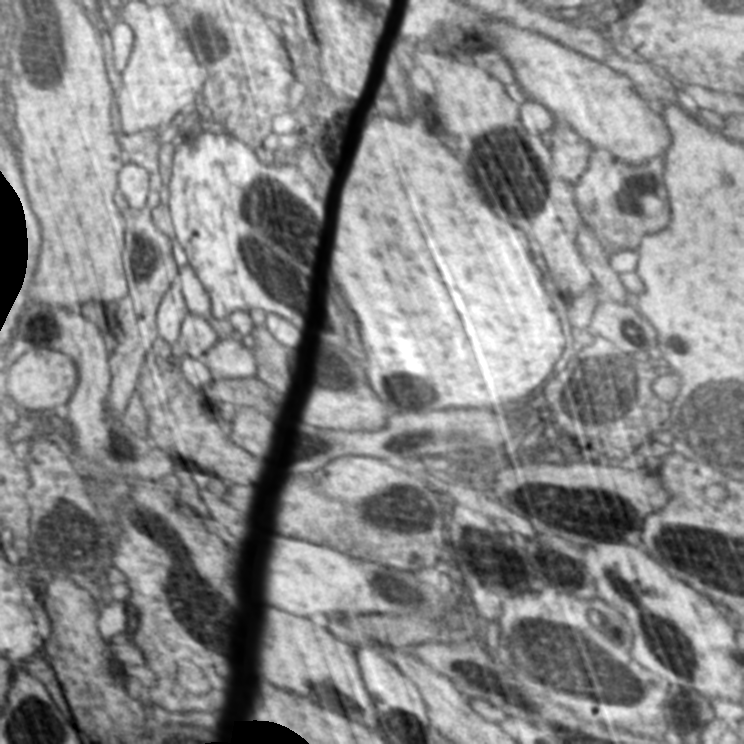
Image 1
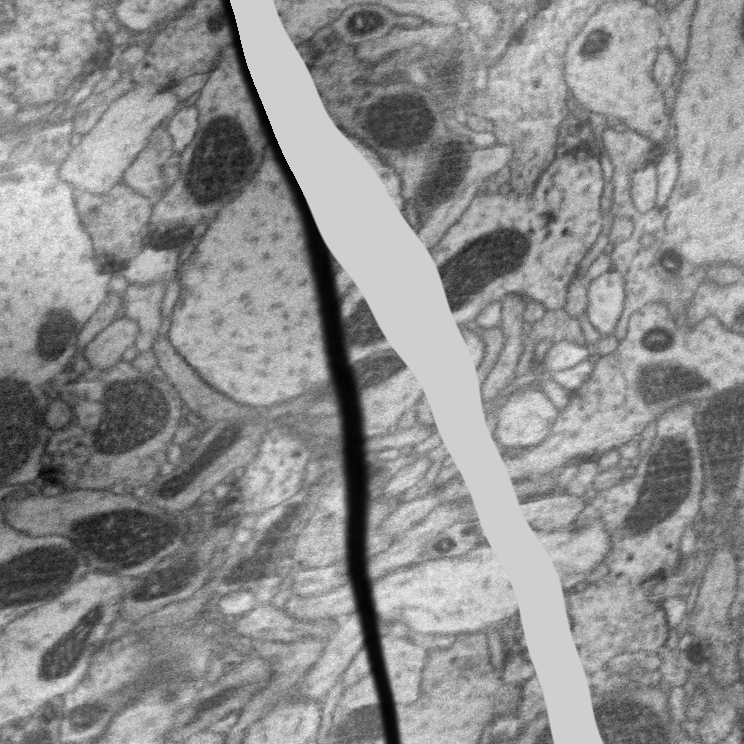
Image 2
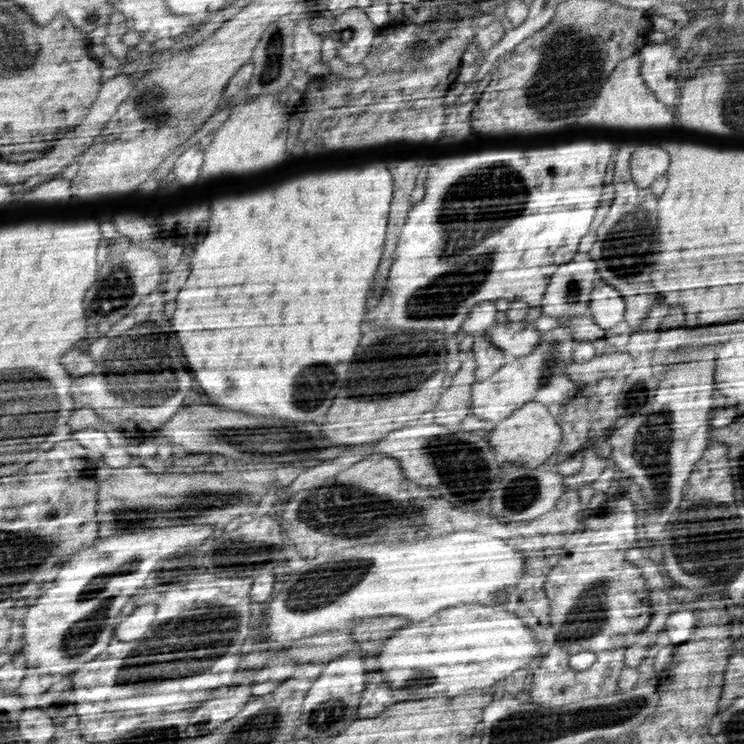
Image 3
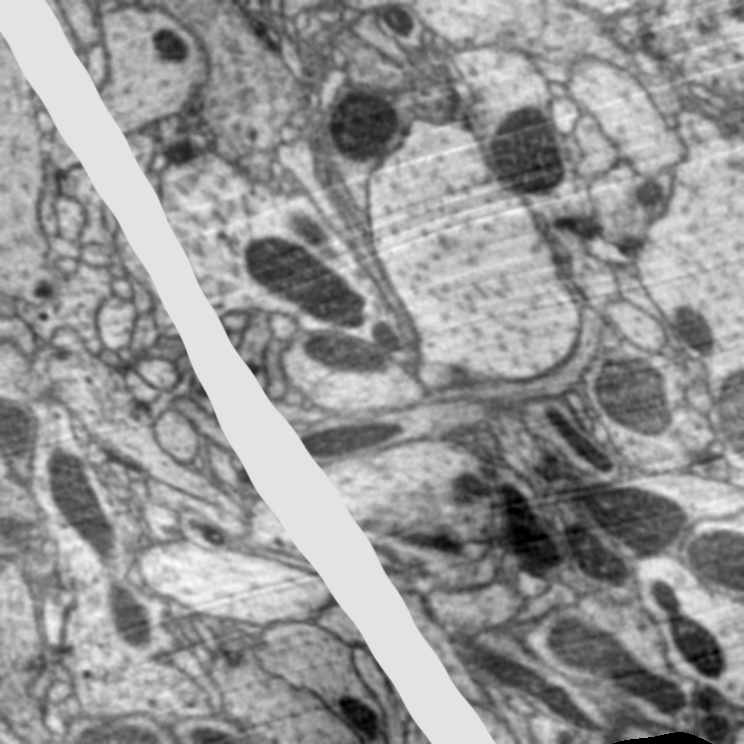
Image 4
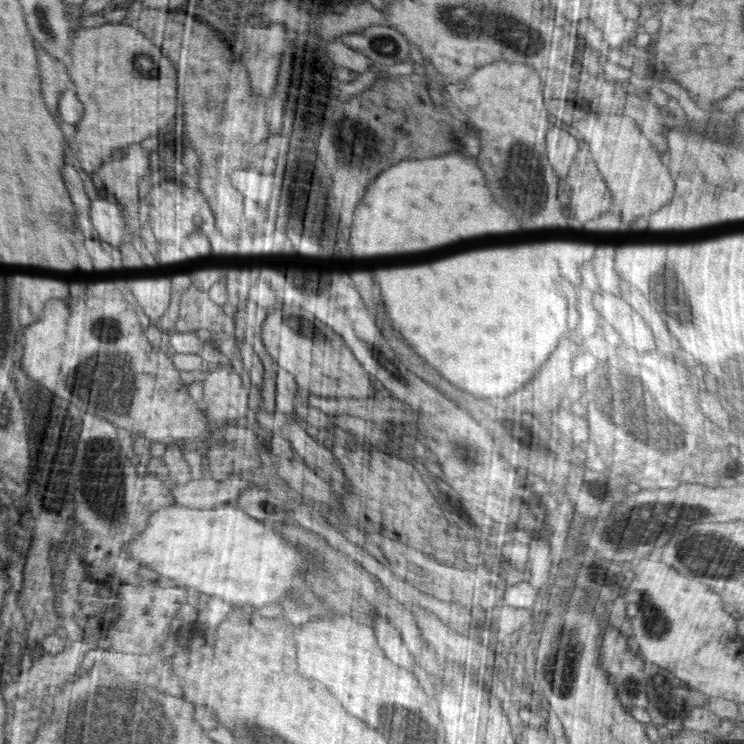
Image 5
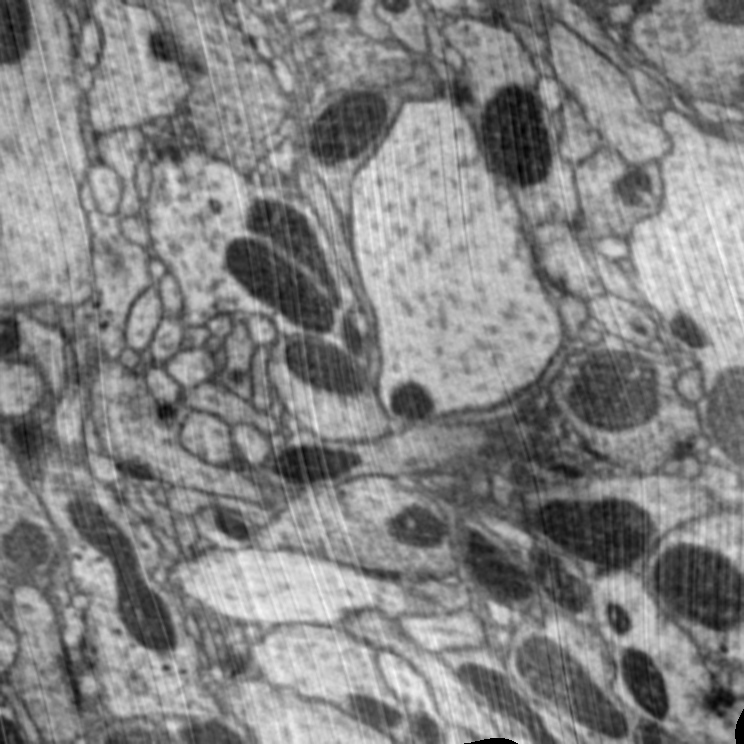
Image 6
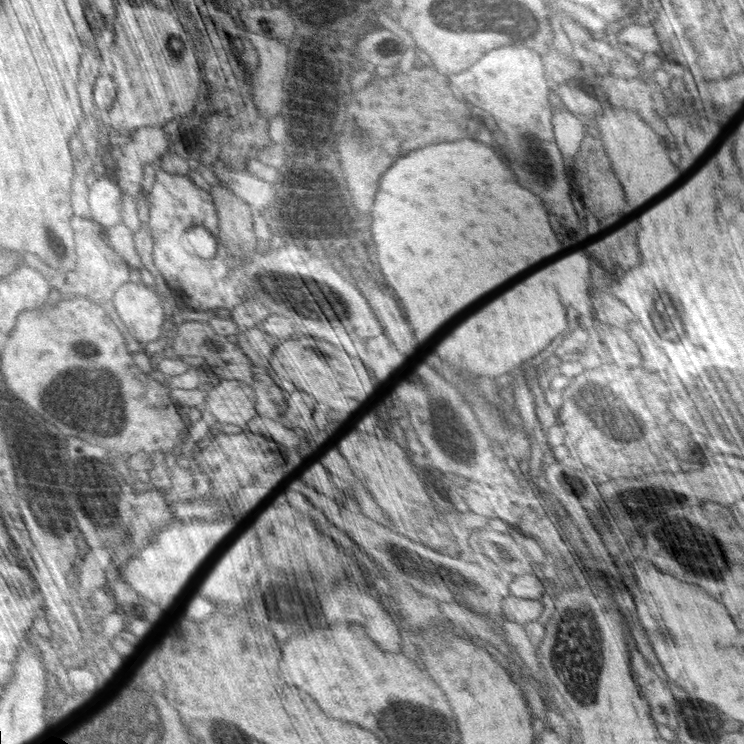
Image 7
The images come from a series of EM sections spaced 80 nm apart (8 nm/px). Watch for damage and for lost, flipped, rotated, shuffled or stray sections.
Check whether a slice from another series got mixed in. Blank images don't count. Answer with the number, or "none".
none

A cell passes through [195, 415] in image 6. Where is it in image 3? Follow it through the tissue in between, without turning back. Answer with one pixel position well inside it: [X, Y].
[529, 436]

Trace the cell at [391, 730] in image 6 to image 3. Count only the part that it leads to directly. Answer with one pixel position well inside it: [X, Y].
[466, 647]

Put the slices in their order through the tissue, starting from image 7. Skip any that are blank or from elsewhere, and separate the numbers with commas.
7, 5, 2, 4, 6, 1, 3

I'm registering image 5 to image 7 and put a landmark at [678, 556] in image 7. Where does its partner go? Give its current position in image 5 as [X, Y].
[690, 561]

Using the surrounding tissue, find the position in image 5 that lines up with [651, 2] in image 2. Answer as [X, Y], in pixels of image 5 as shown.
[74, 34]

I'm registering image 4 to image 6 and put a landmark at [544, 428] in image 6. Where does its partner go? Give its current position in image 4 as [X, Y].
[575, 413]

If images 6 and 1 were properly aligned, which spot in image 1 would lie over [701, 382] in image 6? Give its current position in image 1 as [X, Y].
[680, 389]

